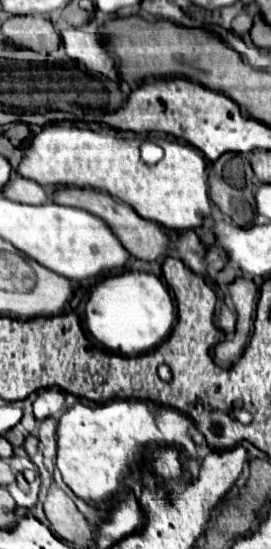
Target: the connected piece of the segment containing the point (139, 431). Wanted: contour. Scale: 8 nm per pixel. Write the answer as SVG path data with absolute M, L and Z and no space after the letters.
M115 399L98 404L84 406L76 402L68 408L58 420L58 468L62 472L64 482L72 488L76 496L82 500L98 502L106 498L114 498L122 492L122 482L126 472L136 466L152 444L176 444L182 446L184 458L192 460L196 456L194 442L188 436L192 422L178 410L148 404L146 400Z

